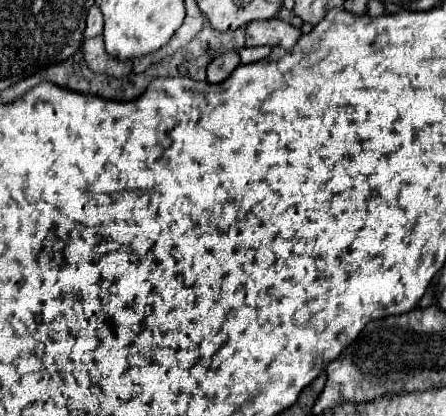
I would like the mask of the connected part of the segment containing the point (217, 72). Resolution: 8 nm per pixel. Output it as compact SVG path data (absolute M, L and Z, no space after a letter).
M227 52L223 56L217 56L209 66L207 66L207 82L217 84L225 80L237 66L241 64L237 52Z

